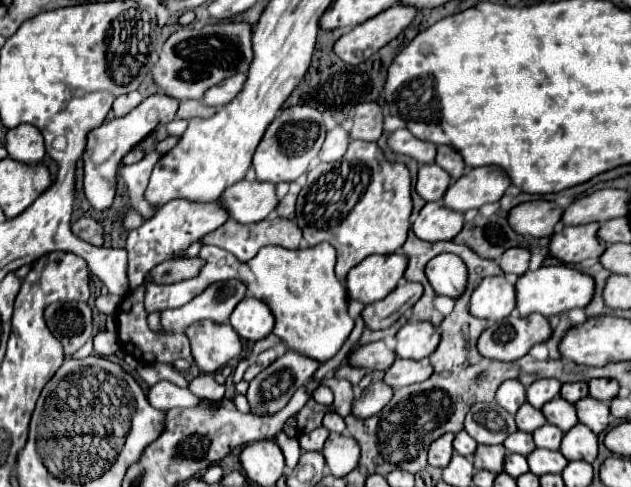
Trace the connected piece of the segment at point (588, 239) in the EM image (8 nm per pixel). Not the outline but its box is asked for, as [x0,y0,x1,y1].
[550,223,606,263]

